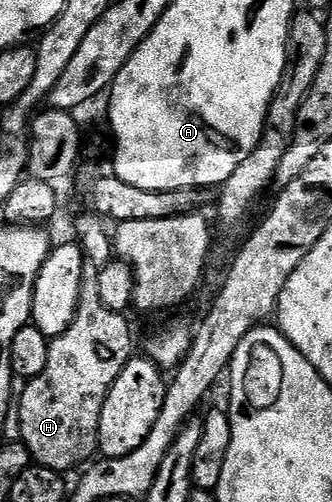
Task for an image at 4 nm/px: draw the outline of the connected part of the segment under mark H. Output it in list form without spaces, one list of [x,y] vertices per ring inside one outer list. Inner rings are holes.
[[[85,264],[80,288],[80,302],[78,311],[74,315],[74,323],[70,323],[65,333],[49,340],[50,359],[46,359],[46,368],[42,370],[42,375],[38,375],[33,381],[23,386],[24,394],[18,397],[19,440],[24,442],[35,464],[50,467],[61,475],[67,474],[67,469],[78,468],[79,470],[87,466],[97,456],[100,448],[100,420],[102,419],[102,407],[106,403],[106,395],[114,379],[122,375],[122,367],[126,367],[126,363],[134,356],[132,329],[127,321],[129,318],[123,313],[110,312],[102,303],[102,295],[98,295],[99,274],[100,270],[90,264]]]

